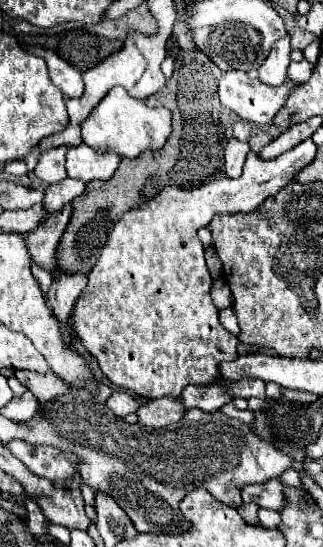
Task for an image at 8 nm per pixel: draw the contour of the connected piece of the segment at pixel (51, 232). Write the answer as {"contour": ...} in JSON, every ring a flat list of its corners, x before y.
{"contour":[[71,203,66,204,60,211,53,213,40,223,34,231,28,233,28,251,32,251,32,261,38,261,40,265,48,265,52,273,56,273,56,265,52,265,52,253,56,249,56,241,60,241,68,221,72,215]]}

